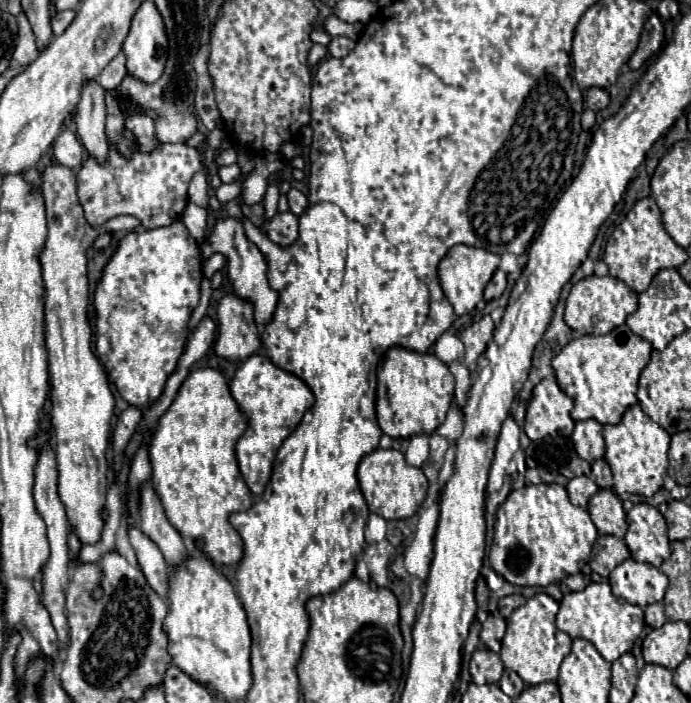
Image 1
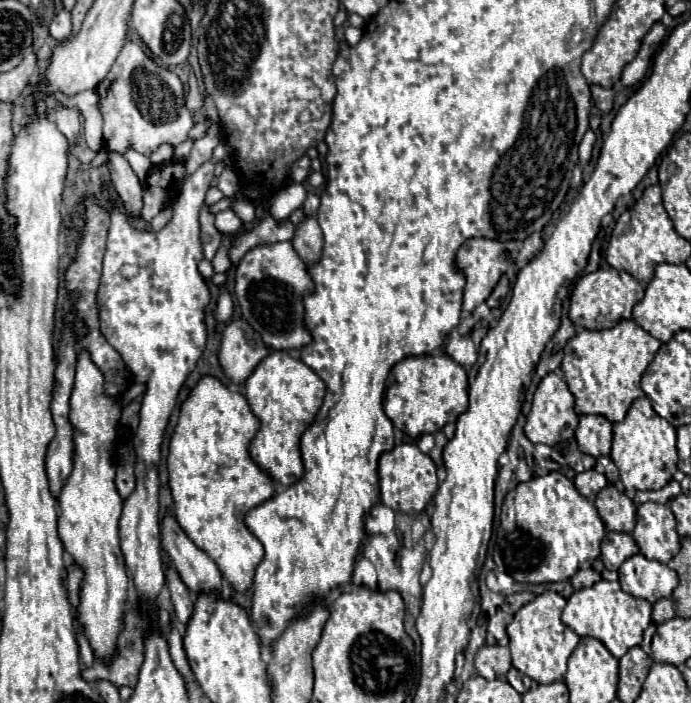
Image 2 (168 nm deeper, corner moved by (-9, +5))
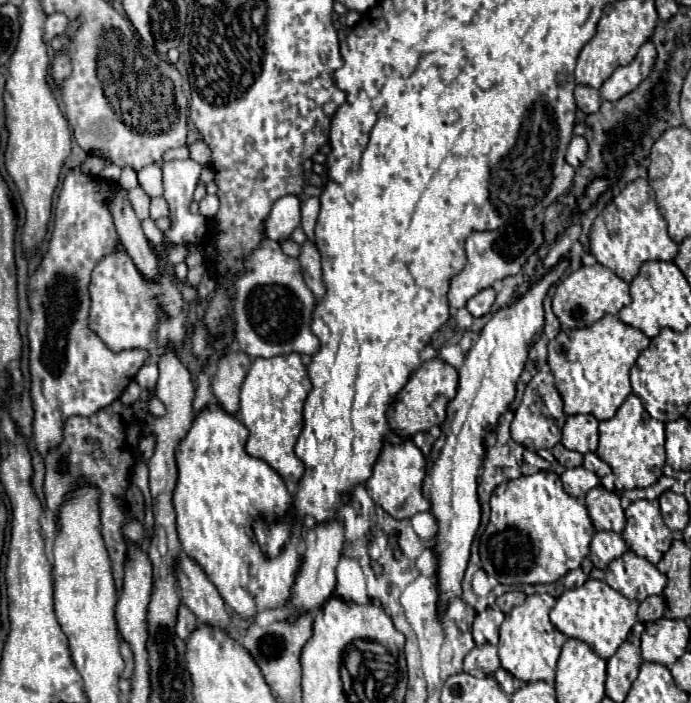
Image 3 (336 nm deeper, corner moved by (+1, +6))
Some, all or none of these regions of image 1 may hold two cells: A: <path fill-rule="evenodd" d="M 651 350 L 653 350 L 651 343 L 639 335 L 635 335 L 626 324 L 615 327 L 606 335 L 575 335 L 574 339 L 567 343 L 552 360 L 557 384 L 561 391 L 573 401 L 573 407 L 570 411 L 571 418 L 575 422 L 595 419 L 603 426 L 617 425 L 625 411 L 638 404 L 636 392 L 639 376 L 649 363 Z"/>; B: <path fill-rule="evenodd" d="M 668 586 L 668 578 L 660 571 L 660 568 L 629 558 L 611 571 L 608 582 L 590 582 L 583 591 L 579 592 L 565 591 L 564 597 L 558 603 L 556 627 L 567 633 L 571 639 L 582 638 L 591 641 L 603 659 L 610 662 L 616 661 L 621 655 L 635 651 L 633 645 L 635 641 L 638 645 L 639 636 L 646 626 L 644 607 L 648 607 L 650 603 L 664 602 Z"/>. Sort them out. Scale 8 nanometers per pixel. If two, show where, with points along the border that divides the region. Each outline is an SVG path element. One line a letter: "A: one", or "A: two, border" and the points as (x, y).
A: one
B: two, border (608, 582), (611, 591), (616, 596), (620, 596), (643, 608)

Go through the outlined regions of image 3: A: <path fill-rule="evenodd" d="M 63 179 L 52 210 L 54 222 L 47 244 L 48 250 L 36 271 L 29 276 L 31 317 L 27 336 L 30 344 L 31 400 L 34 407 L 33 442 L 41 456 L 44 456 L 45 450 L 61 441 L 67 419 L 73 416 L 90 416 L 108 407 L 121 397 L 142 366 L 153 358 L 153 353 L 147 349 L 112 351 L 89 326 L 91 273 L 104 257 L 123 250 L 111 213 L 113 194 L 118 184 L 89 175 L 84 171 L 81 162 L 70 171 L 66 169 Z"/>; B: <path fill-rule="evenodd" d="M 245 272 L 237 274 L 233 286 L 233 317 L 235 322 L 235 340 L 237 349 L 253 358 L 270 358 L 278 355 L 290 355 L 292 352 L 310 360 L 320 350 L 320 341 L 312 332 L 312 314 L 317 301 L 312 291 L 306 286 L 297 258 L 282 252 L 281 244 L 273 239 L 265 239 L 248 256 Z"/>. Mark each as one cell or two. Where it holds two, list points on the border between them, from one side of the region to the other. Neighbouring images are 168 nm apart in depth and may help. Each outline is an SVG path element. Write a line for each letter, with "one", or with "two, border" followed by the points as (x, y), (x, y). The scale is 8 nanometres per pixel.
A: one
B: one

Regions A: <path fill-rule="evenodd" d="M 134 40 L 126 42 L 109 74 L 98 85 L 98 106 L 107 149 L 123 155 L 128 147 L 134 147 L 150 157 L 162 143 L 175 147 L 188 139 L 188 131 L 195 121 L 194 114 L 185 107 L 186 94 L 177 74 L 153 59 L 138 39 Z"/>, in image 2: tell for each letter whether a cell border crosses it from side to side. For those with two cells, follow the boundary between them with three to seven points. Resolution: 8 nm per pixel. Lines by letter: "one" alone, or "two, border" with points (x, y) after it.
A: one

